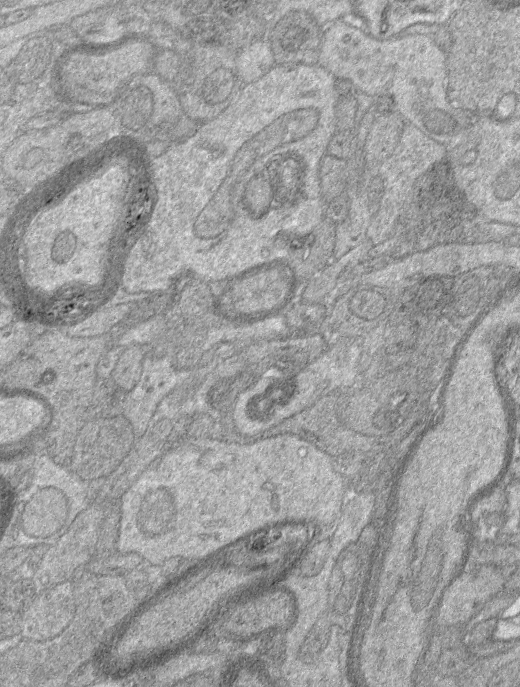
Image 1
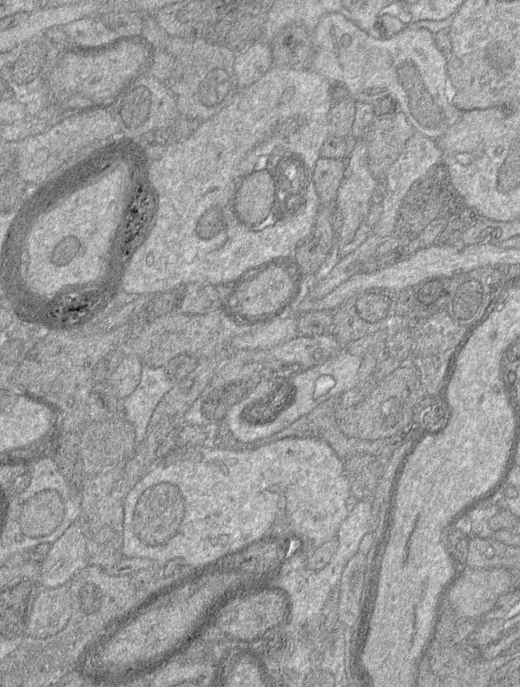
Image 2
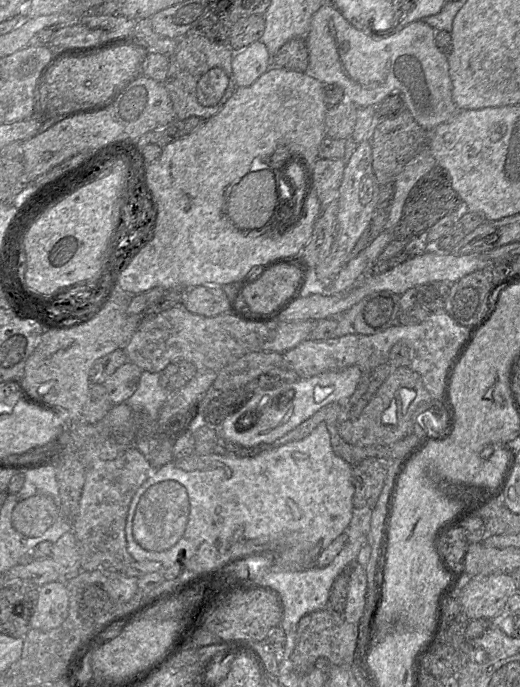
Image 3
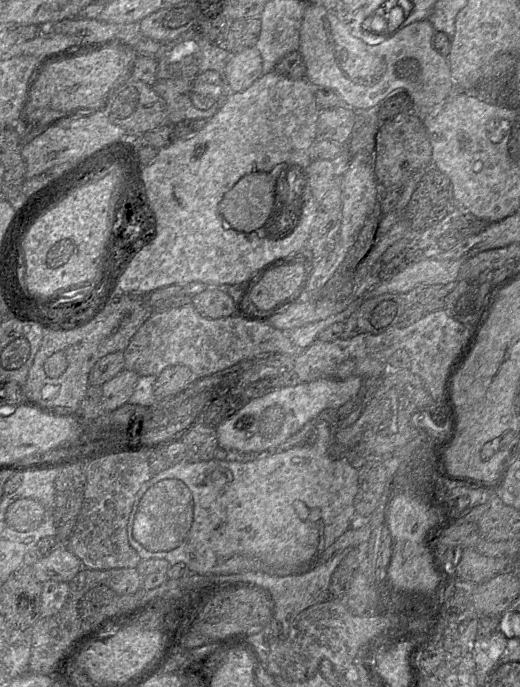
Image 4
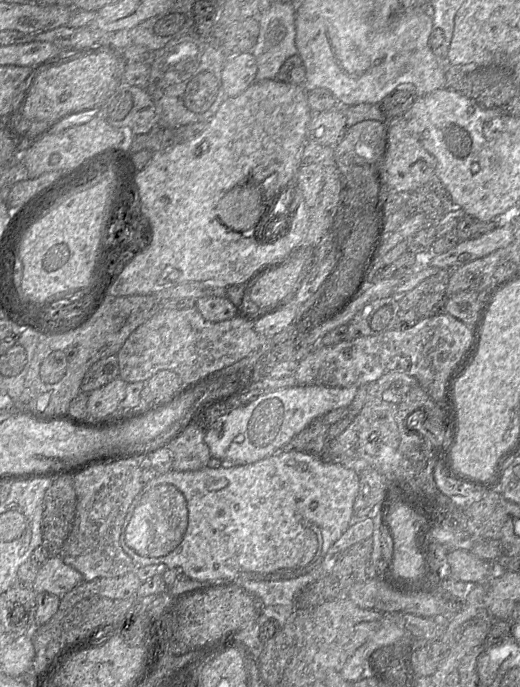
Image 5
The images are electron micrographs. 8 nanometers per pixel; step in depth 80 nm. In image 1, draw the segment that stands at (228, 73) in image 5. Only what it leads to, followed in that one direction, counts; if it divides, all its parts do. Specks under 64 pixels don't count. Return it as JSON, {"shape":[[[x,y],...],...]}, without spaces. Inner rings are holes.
{"shape":[[[260,39],[236,54],[236,67],[243,84],[250,84],[275,65],[269,43]]]}

